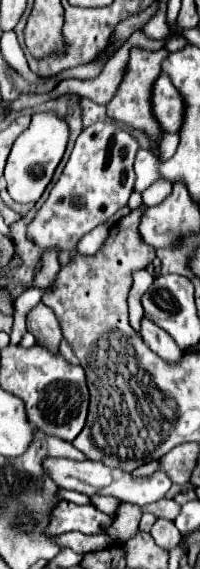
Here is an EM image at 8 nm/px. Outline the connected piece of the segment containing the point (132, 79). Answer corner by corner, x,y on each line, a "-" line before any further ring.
131,48
129,52
129,62
127,62
127,68
125,68
125,76
117,88
117,94
107,102
107,116
113,118
113,120
119,120
119,122
125,122
133,128
139,128
139,130
145,130
151,138
161,138
163,132
159,130
159,124
151,112
151,88
153,88
153,82
155,78
159,76
161,72
161,62
163,58
167,56
169,52
165,48
161,48
161,52
147,52
143,48

